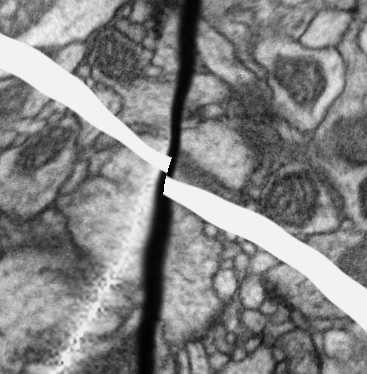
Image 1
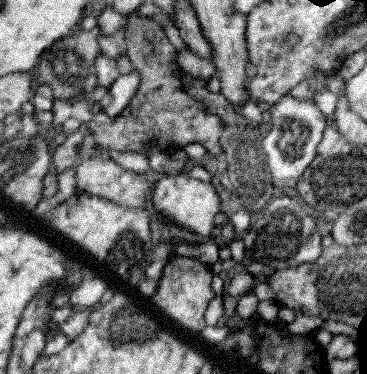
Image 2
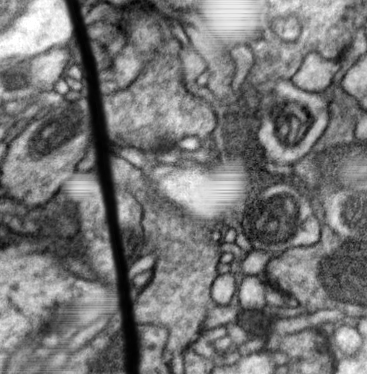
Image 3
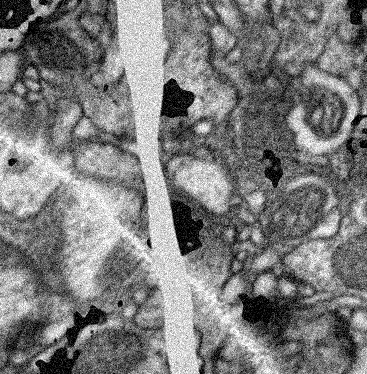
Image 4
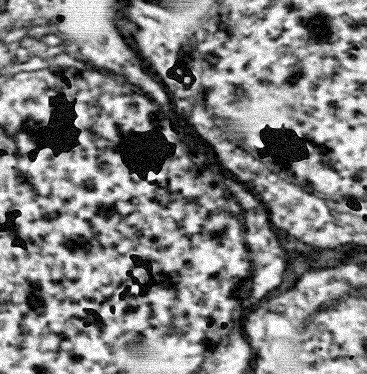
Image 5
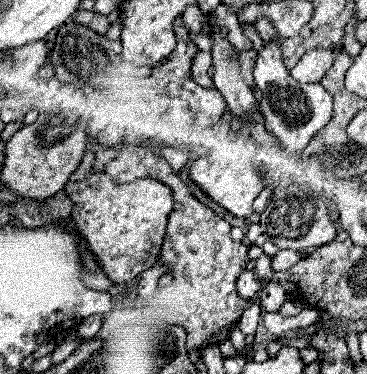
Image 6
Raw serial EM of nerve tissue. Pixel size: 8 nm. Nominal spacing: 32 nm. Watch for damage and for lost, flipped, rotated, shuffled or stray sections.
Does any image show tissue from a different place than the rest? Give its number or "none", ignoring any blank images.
5

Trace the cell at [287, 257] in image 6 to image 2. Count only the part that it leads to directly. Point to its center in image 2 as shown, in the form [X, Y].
[242, 283]

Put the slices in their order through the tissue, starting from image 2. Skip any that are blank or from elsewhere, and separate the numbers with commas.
2, 4, 3, 1, 6

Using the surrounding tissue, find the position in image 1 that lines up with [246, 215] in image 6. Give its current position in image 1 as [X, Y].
[245, 187]

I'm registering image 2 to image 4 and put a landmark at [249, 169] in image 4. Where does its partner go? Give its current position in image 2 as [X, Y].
[238, 190]

